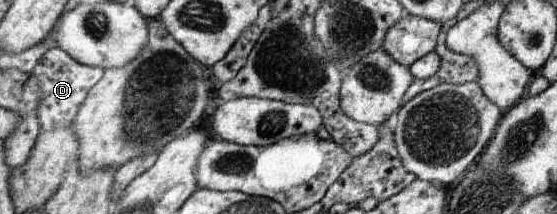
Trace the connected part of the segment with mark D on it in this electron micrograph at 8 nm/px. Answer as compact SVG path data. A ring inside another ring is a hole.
M58 46L48 49L32 71L42 80L42 84L38 87L40 90L39 116L44 133L70 126L85 104L90 91L99 80L102 80L105 73L102 68L74 60L70 54Z

